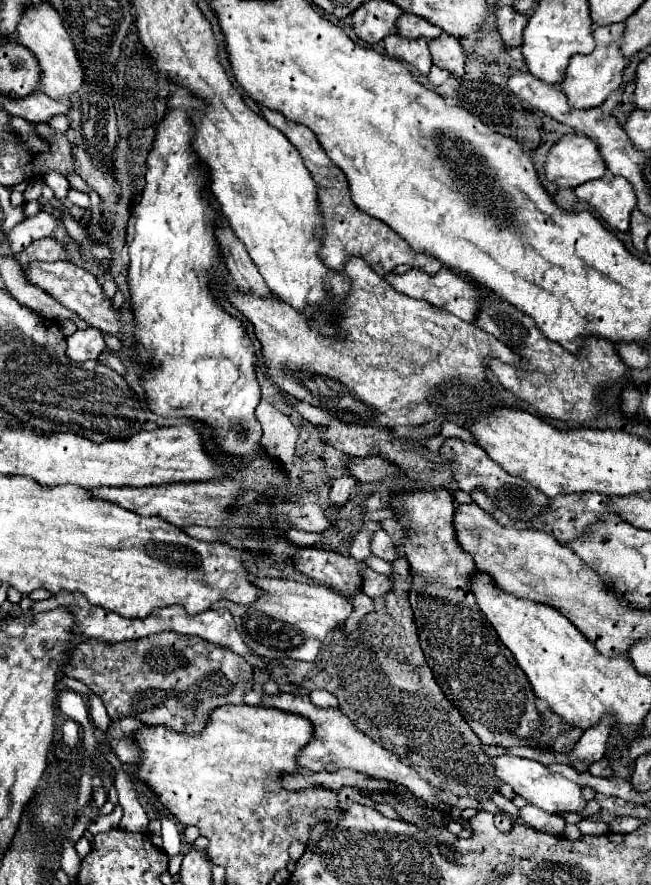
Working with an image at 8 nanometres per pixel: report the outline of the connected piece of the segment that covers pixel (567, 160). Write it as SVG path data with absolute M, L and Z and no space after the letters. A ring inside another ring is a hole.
M567 133L549 151L545 175L557 187L577 187L585 181L601 179L607 165L595 141L585 135Z

